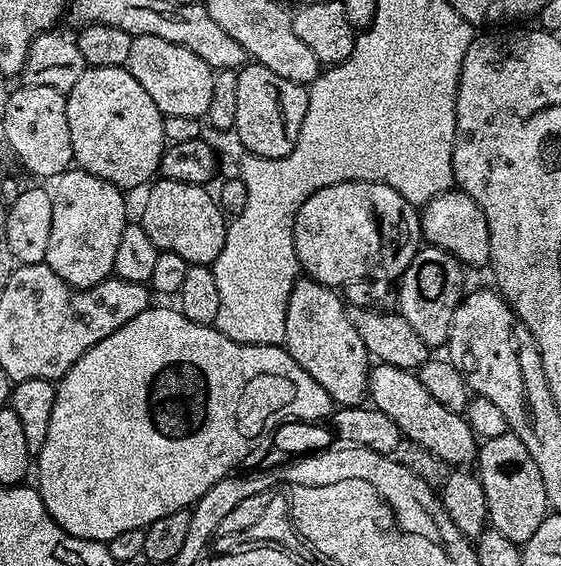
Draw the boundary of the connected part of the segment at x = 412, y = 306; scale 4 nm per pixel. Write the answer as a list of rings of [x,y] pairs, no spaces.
[[[421,246],[415,258],[411,258],[407,270],[403,270],[399,277],[395,288],[396,311],[431,350],[437,350],[440,344],[442,347],[449,339],[451,318],[463,299],[461,287],[465,284],[465,275],[467,272],[461,261],[447,254],[447,250]]]

